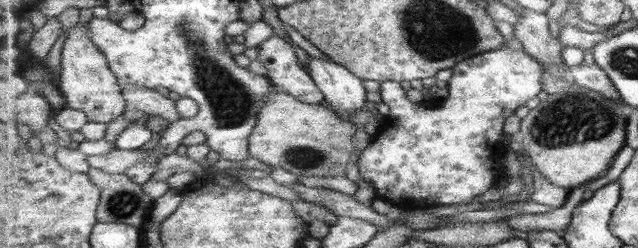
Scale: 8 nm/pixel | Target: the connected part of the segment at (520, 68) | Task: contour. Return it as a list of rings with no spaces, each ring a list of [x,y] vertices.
[[[506,44],[472,56],[452,70],[448,97],[432,103],[429,110],[406,97],[405,84],[380,83],[381,102],[391,113],[376,140],[359,154],[359,173],[371,182],[377,197],[403,211],[471,203],[504,177],[504,123],[542,93],[545,73],[540,60]]]

